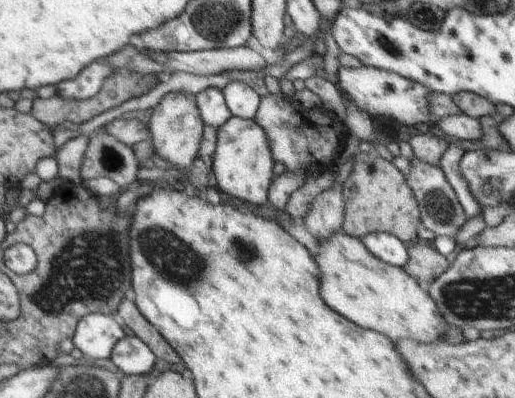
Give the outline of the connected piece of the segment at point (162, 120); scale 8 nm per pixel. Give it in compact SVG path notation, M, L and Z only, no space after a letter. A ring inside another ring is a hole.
M184 91L167 93L154 108L148 122L154 151L173 163L175 167L191 165L195 157L198 156L204 125L195 96Z

